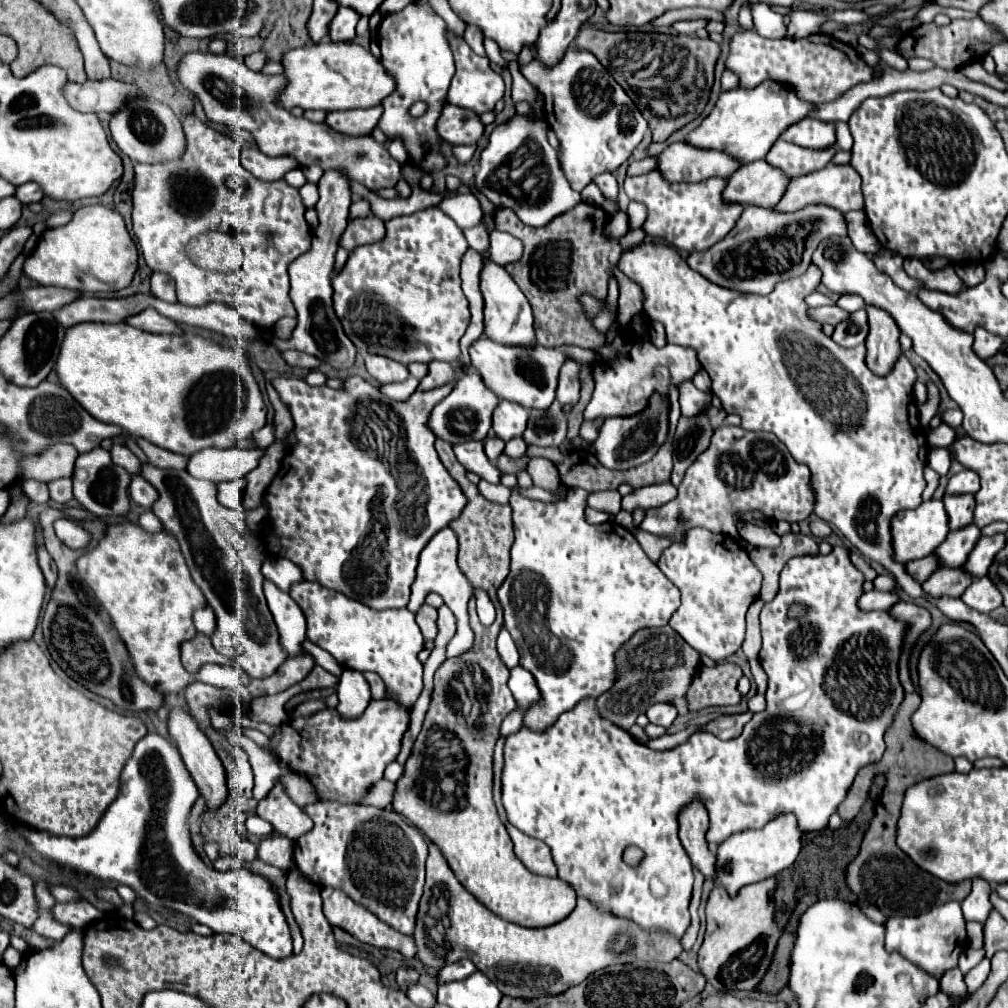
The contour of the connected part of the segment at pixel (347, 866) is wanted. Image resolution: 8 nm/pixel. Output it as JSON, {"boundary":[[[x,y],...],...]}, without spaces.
{"boundary":[[[320,801],[304,807],[304,811],[314,821],[314,827],[294,841],[294,861],[304,877],[310,877],[310,881],[316,881],[320,887],[332,887],[348,893],[348,897],[354,897],[356,903],[376,913],[386,925],[392,925],[392,929],[412,935],[418,901],[424,887],[424,863],[428,857],[428,843],[424,841],[424,835],[392,809],[328,805],[328,801]]]}

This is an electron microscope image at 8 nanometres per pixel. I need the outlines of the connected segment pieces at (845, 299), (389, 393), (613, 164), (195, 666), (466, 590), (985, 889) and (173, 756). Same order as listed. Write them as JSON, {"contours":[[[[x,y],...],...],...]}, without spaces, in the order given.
{"contours":[[[[842,295],[842,297],[836,301],[836,305],[838,305],[840,309],[852,313],[852,311],[862,309],[862,307],[864,307],[864,301],[862,301],[860,297],[856,297],[856,295]]],[[[408,377],[402,383],[392,383],[392,385],[382,385],[380,393],[384,393],[386,397],[392,397],[394,401],[406,401],[418,387],[418,379]]],[[[570,45],[564,57],[552,67],[534,57],[522,67],[522,75],[544,95],[546,121],[560,141],[560,167],[574,191],[582,191],[592,177],[618,169],[648,129],[634,101],[590,51]]],[[[196,635],[192,641],[182,645],[182,665],[186,671],[196,673],[202,665],[206,663],[218,663],[218,665],[228,665],[228,659],[212,647],[210,639],[206,635]]],[[[444,527],[440,533],[436,533],[436,537],[432,537],[432,541],[420,553],[420,563],[418,563],[418,569],[416,569],[418,575],[416,575],[416,581],[412,585],[412,595],[410,595],[410,603],[408,603],[410,611],[418,611],[418,607],[424,603],[424,597],[428,593],[438,593],[444,599],[444,603],[452,609],[452,613],[458,619],[458,631],[456,631],[454,639],[450,639],[450,643],[446,645],[446,657],[456,657],[456,655],[460,655],[460,653],[464,653],[472,647],[474,635],[472,635],[472,629],[468,625],[468,613],[466,613],[466,605],[468,605],[470,597],[476,597],[477,614],[483,625],[491,625],[496,617],[495,607],[488,594],[482,589],[472,589],[468,579],[458,569],[456,553],[458,553],[456,535],[450,527]]],[[[974,879],[972,893],[962,901],[962,913],[966,921],[978,921],[978,923],[986,921],[988,913],[992,911],[988,895],[990,895],[990,885],[984,879]]],[[[148,733],[136,743],[132,757],[122,769],[118,797],[110,803],[110,807],[106,809],[94,831],[90,831],[86,837],[70,839],[34,831],[28,827],[14,827],[14,829],[28,841],[28,845],[38,855],[42,855],[44,859],[48,859],[58,867],[68,867],[74,873],[88,877],[92,875],[94,879],[100,881],[116,881],[128,885],[146,903],[176,909],[192,917],[196,923],[210,927],[214,933],[234,933],[242,937],[246,943],[250,943],[254,949],[268,955],[270,959],[282,961],[284,957],[290,957],[292,955],[290,929],[278,905],[278,897],[274,889],[268,885],[268,881],[264,877],[250,873],[244,867],[220,873],[216,869],[206,867],[204,861],[196,855],[188,831],[188,815],[198,795],[200,793],[196,789],[196,783],[192,781],[186,765],[182,763],[178,749],[158,733]]]]}

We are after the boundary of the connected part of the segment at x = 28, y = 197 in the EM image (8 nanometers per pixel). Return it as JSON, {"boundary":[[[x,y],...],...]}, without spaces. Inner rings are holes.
{"boundary":[[[24,183],[24,185],[20,185],[18,189],[16,189],[16,199],[20,199],[24,205],[28,205],[28,203],[36,203],[36,201],[40,201],[44,195],[42,195],[42,191],[40,191],[40,187],[36,185],[36,183]]]}

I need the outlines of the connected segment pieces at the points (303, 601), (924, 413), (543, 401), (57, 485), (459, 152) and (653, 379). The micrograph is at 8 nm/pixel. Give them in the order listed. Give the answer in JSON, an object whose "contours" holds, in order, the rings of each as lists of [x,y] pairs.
{"contours":[[[[298,581],[290,587],[290,597],[300,605],[300,609],[306,615],[308,621],[308,639],[328,651],[344,669],[354,669],[354,671],[374,671],[382,677],[386,683],[386,699],[400,701],[400,705],[408,705],[408,709],[416,703],[420,691],[422,691],[422,663],[418,661],[418,653],[424,647],[424,637],[420,633],[420,627],[414,621],[414,613],[408,609],[384,609],[384,611],[374,611],[354,599],[348,599],[346,595],[326,589],[318,583],[312,581]]],[[[930,381],[926,383],[928,387],[928,399],[926,403],[918,403],[918,413],[920,413],[920,423],[922,427],[928,427],[930,419],[934,415],[938,415],[938,407],[940,407],[940,393],[938,393],[938,387]]],[[[480,337],[470,347],[472,365],[482,375],[484,383],[500,397],[512,403],[518,403],[526,409],[548,409],[556,397],[556,383],[558,383],[558,371],[564,365],[564,359],[592,363],[596,359],[596,353],[590,349],[580,349],[572,345],[562,347],[534,347],[534,349],[522,349],[522,347],[504,347],[498,345],[486,337]]],[[[70,477],[54,479],[52,483],[48,483],[48,491],[50,491],[52,501],[66,505],[72,499],[72,479]]],[[[460,145],[460,147],[452,149],[454,157],[458,159],[458,163],[468,163],[472,159],[474,151],[476,151],[476,145]]],[[[634,343],[630,357],[608,361],[596,365],[594,369],[594,395],[584,411],[584,421],[594,421],[598,417],[632,417],[648,407],[650,397],[658,391],[662,397],[670,395],[670,387],[680,389],[680,383],[690,381],[700,369],[696,353],[688,347],[666,345],[662,349],[652,343]]]]}

